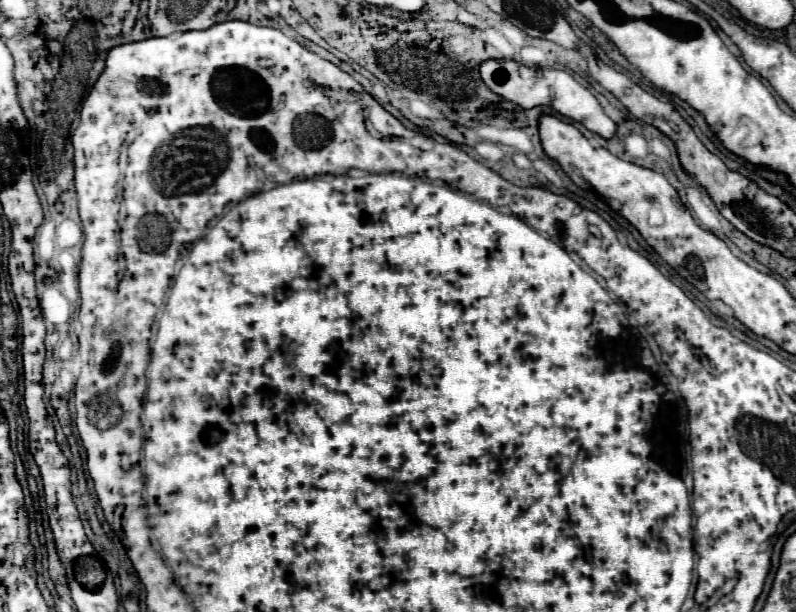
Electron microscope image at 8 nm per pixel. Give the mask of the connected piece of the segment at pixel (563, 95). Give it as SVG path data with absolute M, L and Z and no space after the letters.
M487 60L481 64L479 68L483 82L499 96L503 96L505 100L529 110L535 106L551 106L553 110L561 112L563 116L581 122L587 130L603 136L605 140L613 138L613 134L617 134L617 124L603 112L601 104L597 102L597 98L583 88L571 74L563 72L563 70L555 70L555 68L527 68L523 64L517 62L505 62L499 64L495 60Z

